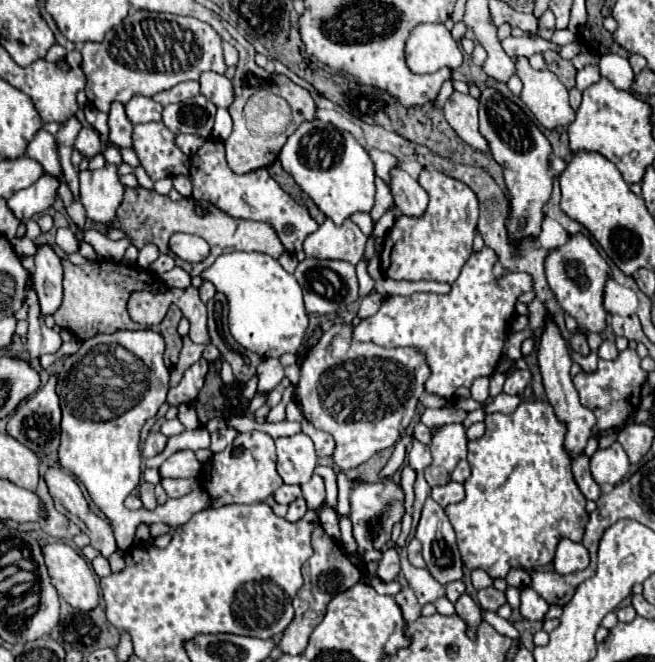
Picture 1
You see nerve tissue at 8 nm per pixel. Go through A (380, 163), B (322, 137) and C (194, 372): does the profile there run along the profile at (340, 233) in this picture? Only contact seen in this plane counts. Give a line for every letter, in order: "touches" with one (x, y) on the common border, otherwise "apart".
A: apart
B: touches (334, 223)
C: apart

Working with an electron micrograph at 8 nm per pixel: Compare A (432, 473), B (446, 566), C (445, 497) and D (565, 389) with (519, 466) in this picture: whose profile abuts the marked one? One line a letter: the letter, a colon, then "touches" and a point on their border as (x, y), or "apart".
A: touches (466, 449)
B: touches (455, 536)
C: touches (461, 500)
D: touches (565, 428)

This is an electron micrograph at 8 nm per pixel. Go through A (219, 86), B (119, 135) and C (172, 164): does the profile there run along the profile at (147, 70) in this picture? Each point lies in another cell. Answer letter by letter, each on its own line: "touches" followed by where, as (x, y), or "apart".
A: touches (212, 71)
B: touches (114, 101)
C: apart

